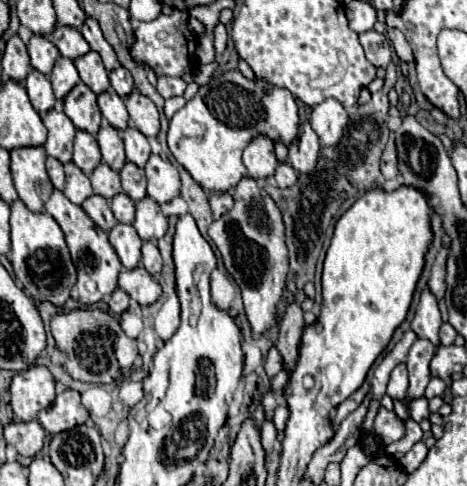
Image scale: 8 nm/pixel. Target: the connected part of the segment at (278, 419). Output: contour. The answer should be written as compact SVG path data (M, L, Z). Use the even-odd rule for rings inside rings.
M278 406L278 408L274 410L274 424L276 424L276 428L278 428L278 440L282 440L282 430L284 430L286 422L288 422L288 414L290 414L288 406Z

